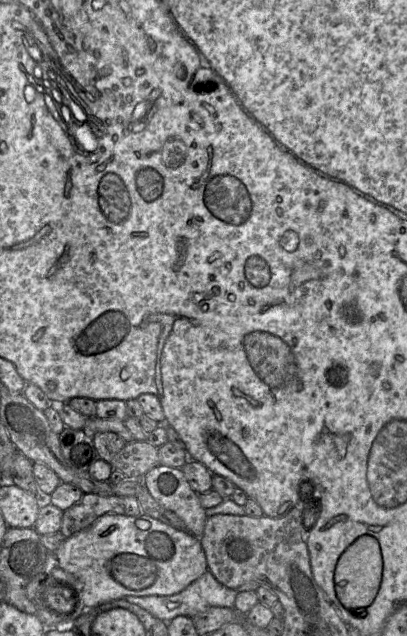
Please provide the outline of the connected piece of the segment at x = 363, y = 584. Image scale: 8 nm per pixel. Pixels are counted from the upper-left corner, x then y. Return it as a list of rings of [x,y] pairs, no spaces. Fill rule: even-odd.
[[[371,535],[357,538],[340,556],[334,573],[334,587],[339,601],[352,613],[366,611],[380,588],[382,553],[378,540]]]

